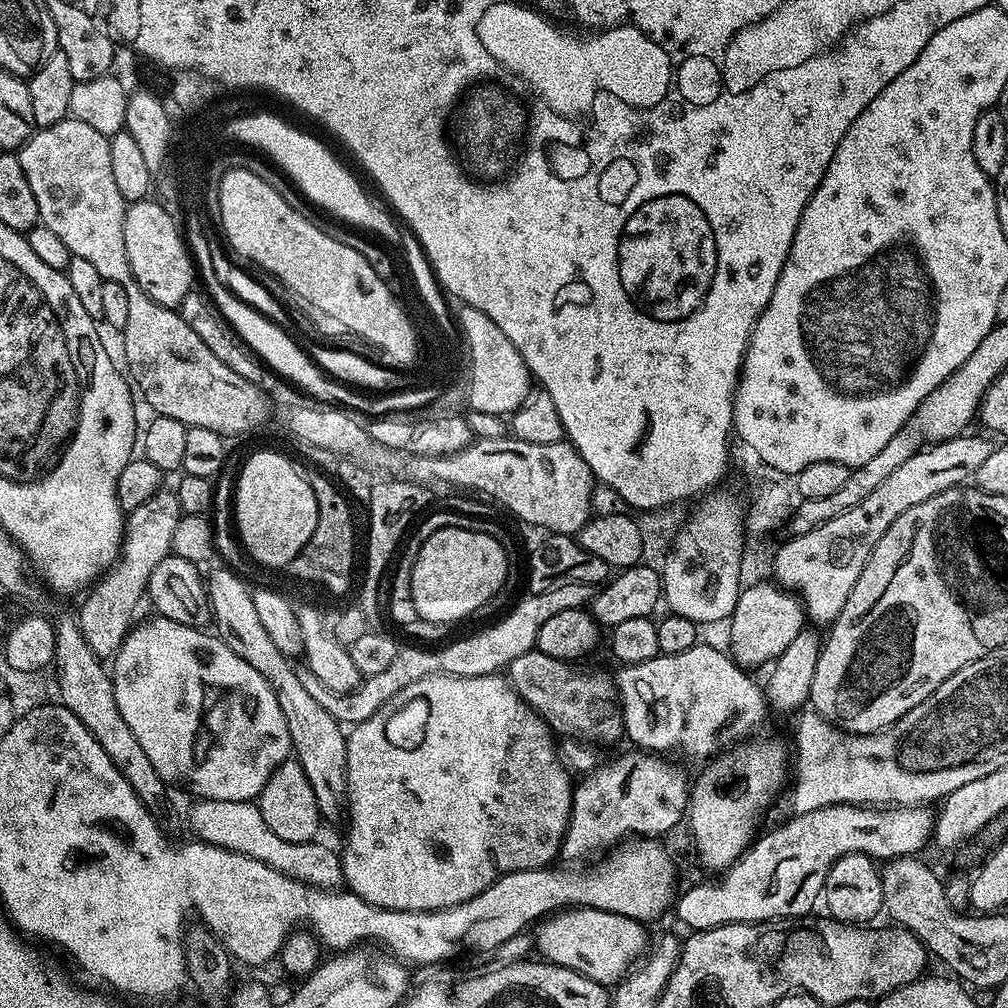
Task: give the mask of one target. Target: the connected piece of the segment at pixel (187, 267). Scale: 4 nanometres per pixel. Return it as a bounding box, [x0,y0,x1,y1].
[124,198,194,309]

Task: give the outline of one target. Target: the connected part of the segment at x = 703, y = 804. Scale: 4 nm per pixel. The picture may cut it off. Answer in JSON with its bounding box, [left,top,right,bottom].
[686,738,785,874]

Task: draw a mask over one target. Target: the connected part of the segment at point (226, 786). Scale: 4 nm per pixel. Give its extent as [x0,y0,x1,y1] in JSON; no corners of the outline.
[110,615,293,801]

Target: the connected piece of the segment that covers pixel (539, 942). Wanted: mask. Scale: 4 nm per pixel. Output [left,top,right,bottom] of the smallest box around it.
[534,908,650,986]

